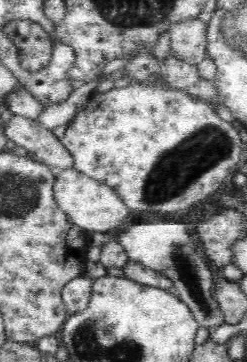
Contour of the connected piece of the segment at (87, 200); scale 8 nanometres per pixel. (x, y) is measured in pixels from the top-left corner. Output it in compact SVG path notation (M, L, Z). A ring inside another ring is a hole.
M65 167L54 172L51 183L51 194L56 207L63 212L70 223L82 230L92 232L105 232L125 222L128 209L114 190L72 167Z

